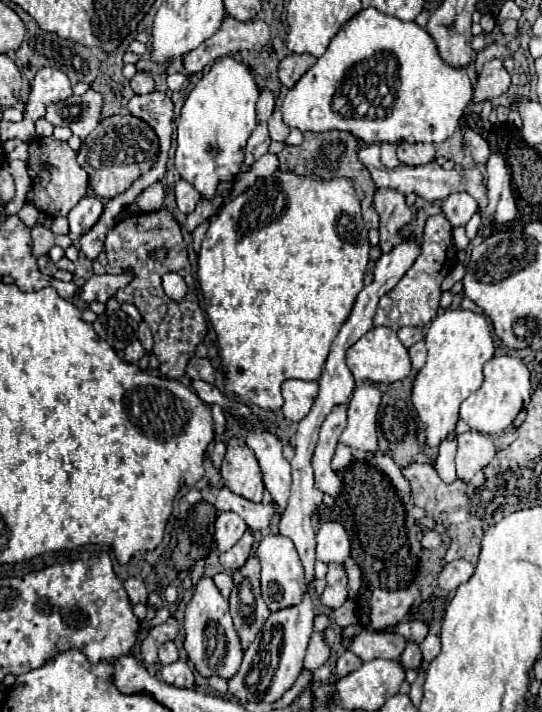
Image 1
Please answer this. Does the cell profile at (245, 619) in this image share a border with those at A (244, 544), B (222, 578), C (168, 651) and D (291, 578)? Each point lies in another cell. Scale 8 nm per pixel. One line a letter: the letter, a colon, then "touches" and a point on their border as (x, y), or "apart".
A: touches (243, 564)
B: touches (232, 585)
C: apart
D: touches (259, 583)

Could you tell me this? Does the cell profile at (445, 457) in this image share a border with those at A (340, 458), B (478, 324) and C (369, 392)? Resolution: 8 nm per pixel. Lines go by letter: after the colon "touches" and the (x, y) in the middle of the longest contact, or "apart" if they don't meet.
A: apart
B: touches (445, 440)
C: apart

